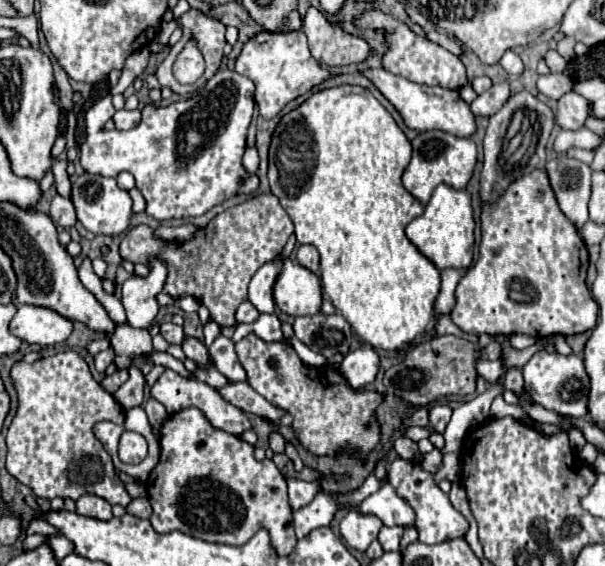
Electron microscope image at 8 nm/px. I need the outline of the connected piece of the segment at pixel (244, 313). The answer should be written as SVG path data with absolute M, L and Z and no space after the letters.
M244 301L238 311L236 311L236 321L238 323L254 323L254 319L258 319L260 311L254 311L254 305L250 301Z

